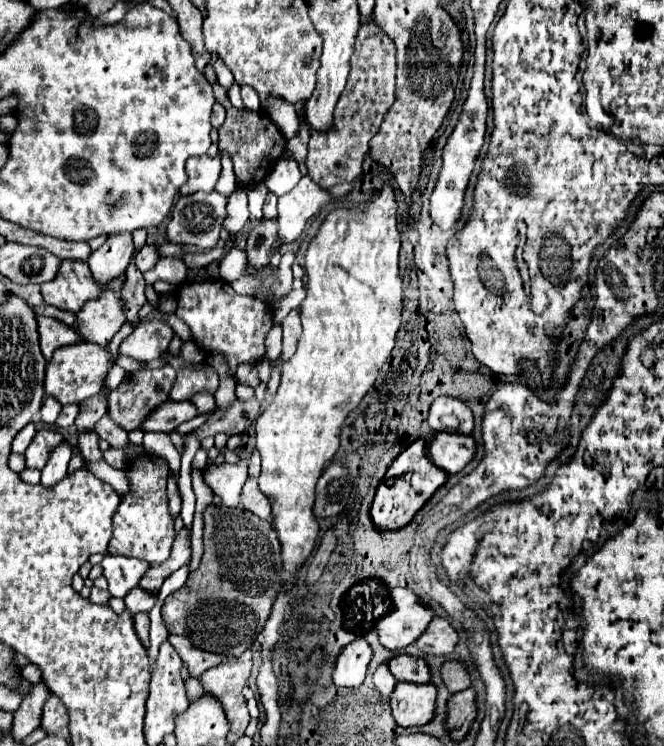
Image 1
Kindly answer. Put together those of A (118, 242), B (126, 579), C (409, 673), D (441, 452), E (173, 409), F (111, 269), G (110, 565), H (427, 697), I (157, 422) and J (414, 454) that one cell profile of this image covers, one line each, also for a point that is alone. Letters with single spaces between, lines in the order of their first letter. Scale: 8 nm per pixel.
A F
B G
C
D
E I
H
J

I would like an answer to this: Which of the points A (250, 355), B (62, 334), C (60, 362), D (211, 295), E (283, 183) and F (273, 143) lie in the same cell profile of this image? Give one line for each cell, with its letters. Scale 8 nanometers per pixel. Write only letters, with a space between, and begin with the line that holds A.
A D
B
C
E
F

